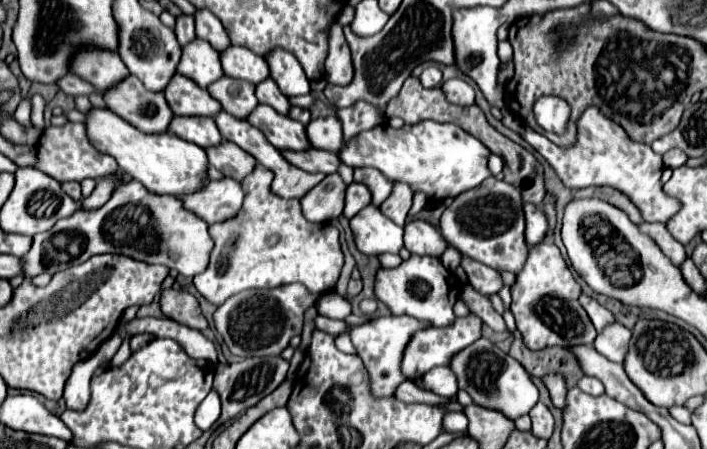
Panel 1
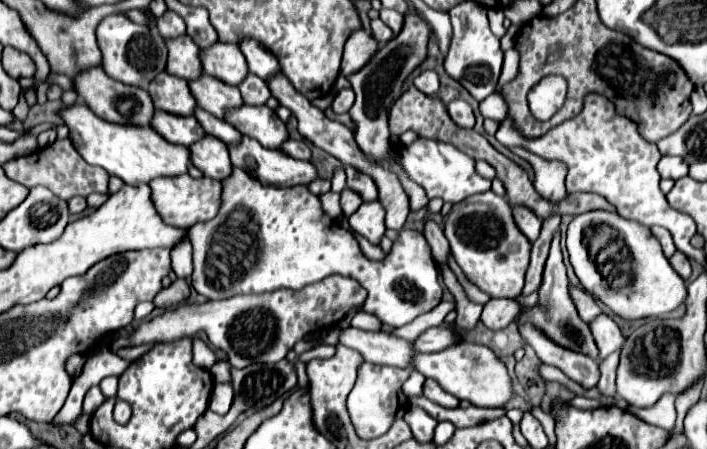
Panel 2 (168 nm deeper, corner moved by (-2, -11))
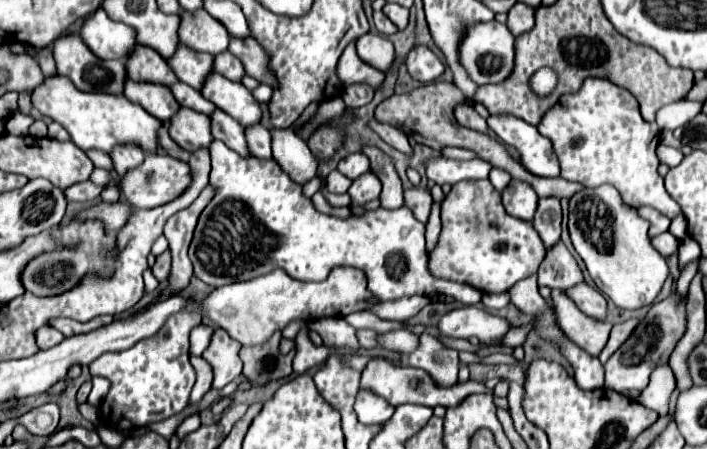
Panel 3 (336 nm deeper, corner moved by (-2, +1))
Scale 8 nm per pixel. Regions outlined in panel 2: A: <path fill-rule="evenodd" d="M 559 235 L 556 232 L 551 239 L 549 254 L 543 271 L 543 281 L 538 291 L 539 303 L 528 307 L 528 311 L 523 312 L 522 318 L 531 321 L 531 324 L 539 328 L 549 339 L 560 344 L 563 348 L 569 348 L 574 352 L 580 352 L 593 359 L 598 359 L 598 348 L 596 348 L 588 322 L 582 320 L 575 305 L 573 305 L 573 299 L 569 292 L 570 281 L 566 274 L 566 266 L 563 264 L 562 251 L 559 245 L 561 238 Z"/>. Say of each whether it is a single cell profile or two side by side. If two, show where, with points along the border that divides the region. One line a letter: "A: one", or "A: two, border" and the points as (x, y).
A: one

